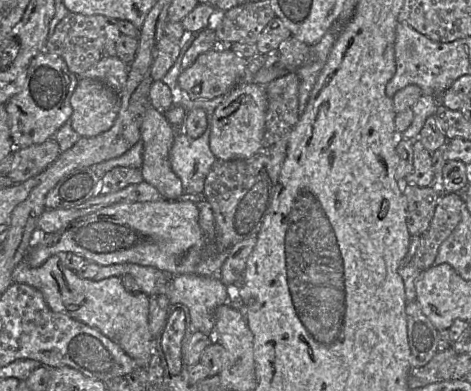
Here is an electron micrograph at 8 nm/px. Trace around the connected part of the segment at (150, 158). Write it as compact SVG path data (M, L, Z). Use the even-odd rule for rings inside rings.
M150 106L141 124L141 141L143 144L142 166L140 168L143 179L155 187L163 199L167 201L179 200L184 193L181 179L173 172L169 152L176 136L176 130L169 124L164 113Z

